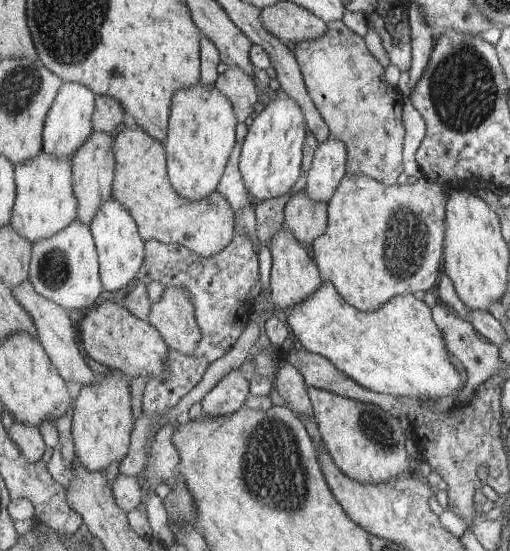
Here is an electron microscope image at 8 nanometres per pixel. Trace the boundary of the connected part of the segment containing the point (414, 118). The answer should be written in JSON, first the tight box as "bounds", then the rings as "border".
{"bounds":[403,97,427,179],"border":[[[405,97],[403,108],[403,121],[406,129],[406,138],[404,138],[404,173],[408,176],[414,176],[419,179],[424,176],[420,165],[417,163],[417,152],[419,146],[427,133],[427,124],[422,113],[414,106],[410,97]]]}

